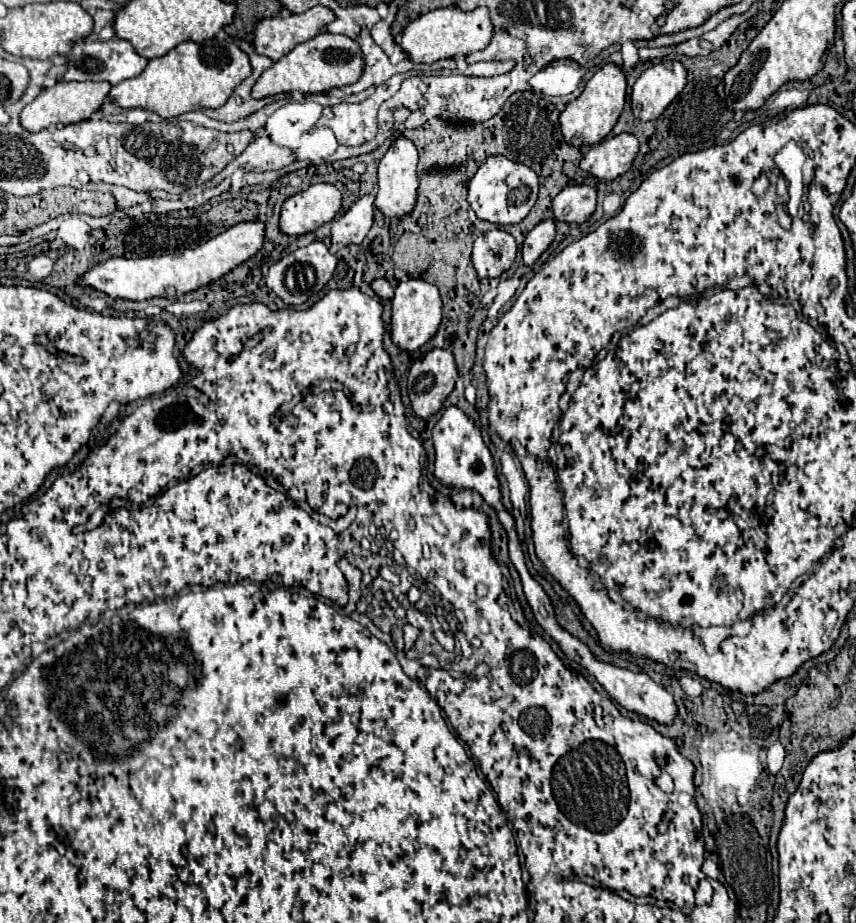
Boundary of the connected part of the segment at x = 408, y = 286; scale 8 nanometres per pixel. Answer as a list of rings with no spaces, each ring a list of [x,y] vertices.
[[[408,279],[394,289],[390,333],[392,333],[394,345],[398,345],[400,349],[416,351],[418,347],[422,347],[428,339],[434,337],[440,325],[440,319],[442,319],[442,299],[436,285],[426,283],[424,279]]]

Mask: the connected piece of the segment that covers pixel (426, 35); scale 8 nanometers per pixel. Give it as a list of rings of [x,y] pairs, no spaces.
[[[444,7],[444,9],[434,9],[428,11],[426,15],[416,17],[408,27],[402,31],[402,41],[400,47],[404,49],[406,57],[414,63],[434,63],[438,59],[446,57],[456,57],[456,55],[470,55],[474,51],[480,51],[488,45],[492,37],[492,23],[486,7],[478,7],[474,11],[460,11],[458,7]]]

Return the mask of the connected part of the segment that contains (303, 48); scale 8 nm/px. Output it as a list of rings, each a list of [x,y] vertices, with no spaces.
[[[324,31],[308,39],[306,43],[296,45],[288,55],[284,55],[280,61],[268,67],[252,87],[252,97],[262,99],[268,95],[290,93],[290,91],[326,93],[330,89],[356,83],[362,71],[364,71],[364,59],[362,59],[360,45],[346,35],[332,35]]]

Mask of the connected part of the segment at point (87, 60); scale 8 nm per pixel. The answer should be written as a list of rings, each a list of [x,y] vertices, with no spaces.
[[[92,37],[78,39],[70,53],[66,53],[66,73],[62,75],[62,81],[108,81],[110,85],[118,85],[124,79],[138,77],[148,59],[140,57],[134,47],[124,39],[110,39],[110,41],[98,41]]]

